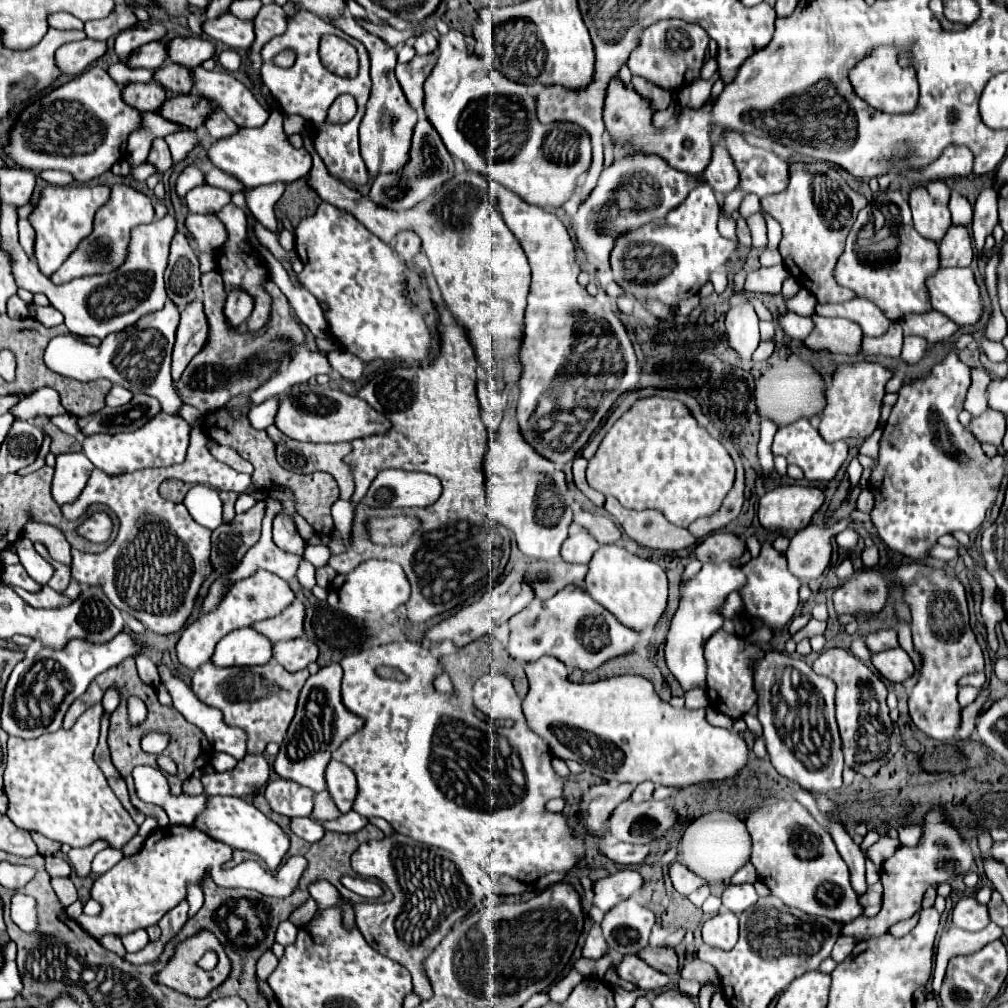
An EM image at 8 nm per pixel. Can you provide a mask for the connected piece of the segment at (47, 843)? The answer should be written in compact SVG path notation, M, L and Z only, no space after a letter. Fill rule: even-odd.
M30 831L32 839L35 841L39 853L43 855L43 857L49 857L49 855L55 855L59 849L61 849L61 843L55 843L55 841L51 841L51 839L45 839L45 837L41 837L41 834Z

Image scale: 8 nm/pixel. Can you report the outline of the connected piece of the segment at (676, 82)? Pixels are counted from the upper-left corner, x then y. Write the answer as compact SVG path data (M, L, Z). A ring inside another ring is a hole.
M665 19L665 21L659 21L657 27L647 27L643 31L627 65L633 75L647 77L657 85L675 91L699 79L699 71L705 59L707 45L709 43L691 43L691 25L677 27L675 19Z

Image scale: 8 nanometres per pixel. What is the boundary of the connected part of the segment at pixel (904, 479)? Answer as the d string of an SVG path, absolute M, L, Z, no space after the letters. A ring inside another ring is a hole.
M951 351L941 363L931 369L925 379L917 381L915 385L903 385L899 391L899 399L893 405L891 417L881 437L879 463L871 471L869 479L875 497L871 521L877 527L879 537L893 551L915 559L925 559L929 547L935 545L941 535L953 533L957 529L965 533L979 529L985 521L987 511L993 507L999 481L1003 477L1003 457L997 455L995 459L987 459L981 445L957 421L957 415L963 411L969 383L969 367L959 361L957 353Z

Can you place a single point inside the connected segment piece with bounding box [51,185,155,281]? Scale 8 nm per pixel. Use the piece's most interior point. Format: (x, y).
(106, 247)

